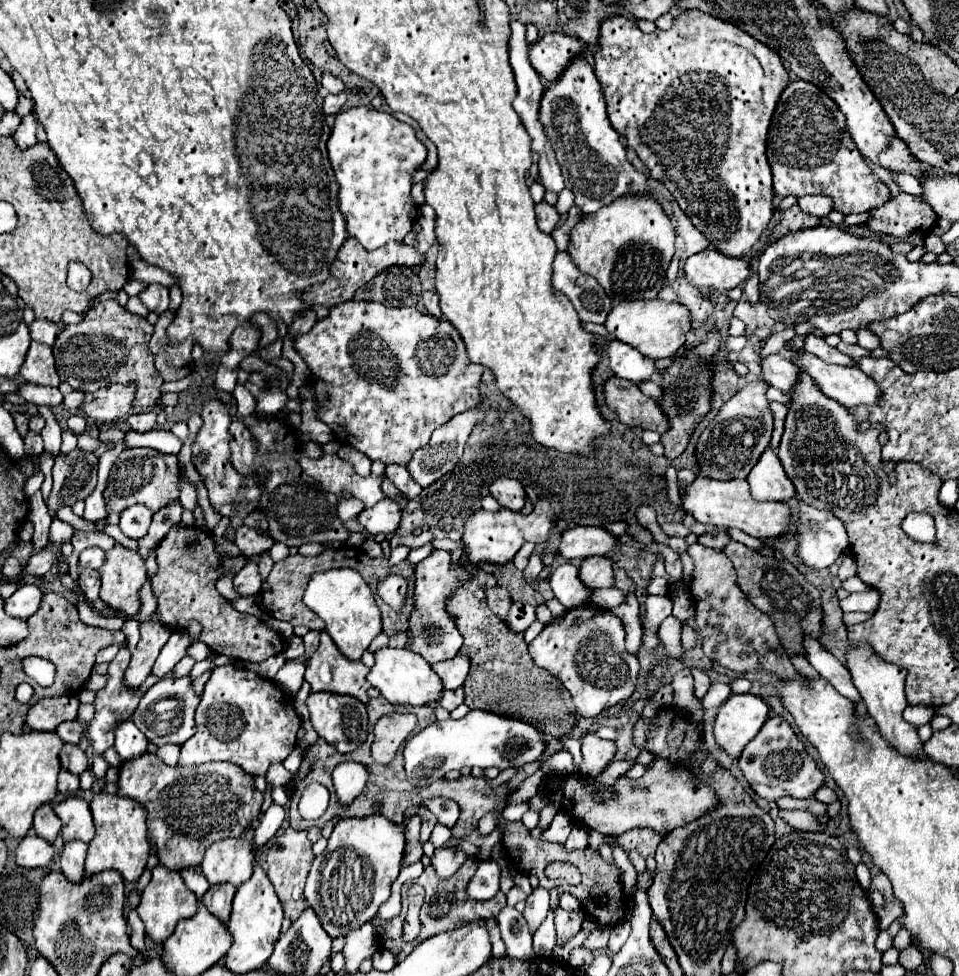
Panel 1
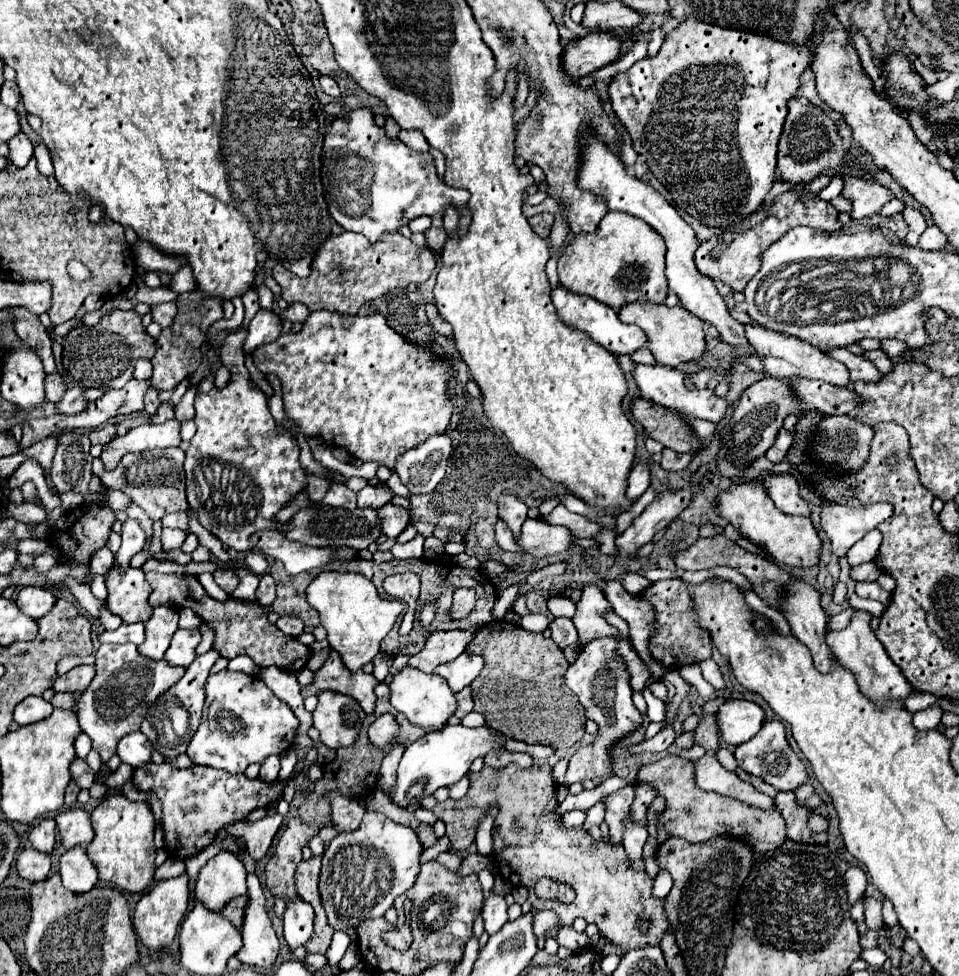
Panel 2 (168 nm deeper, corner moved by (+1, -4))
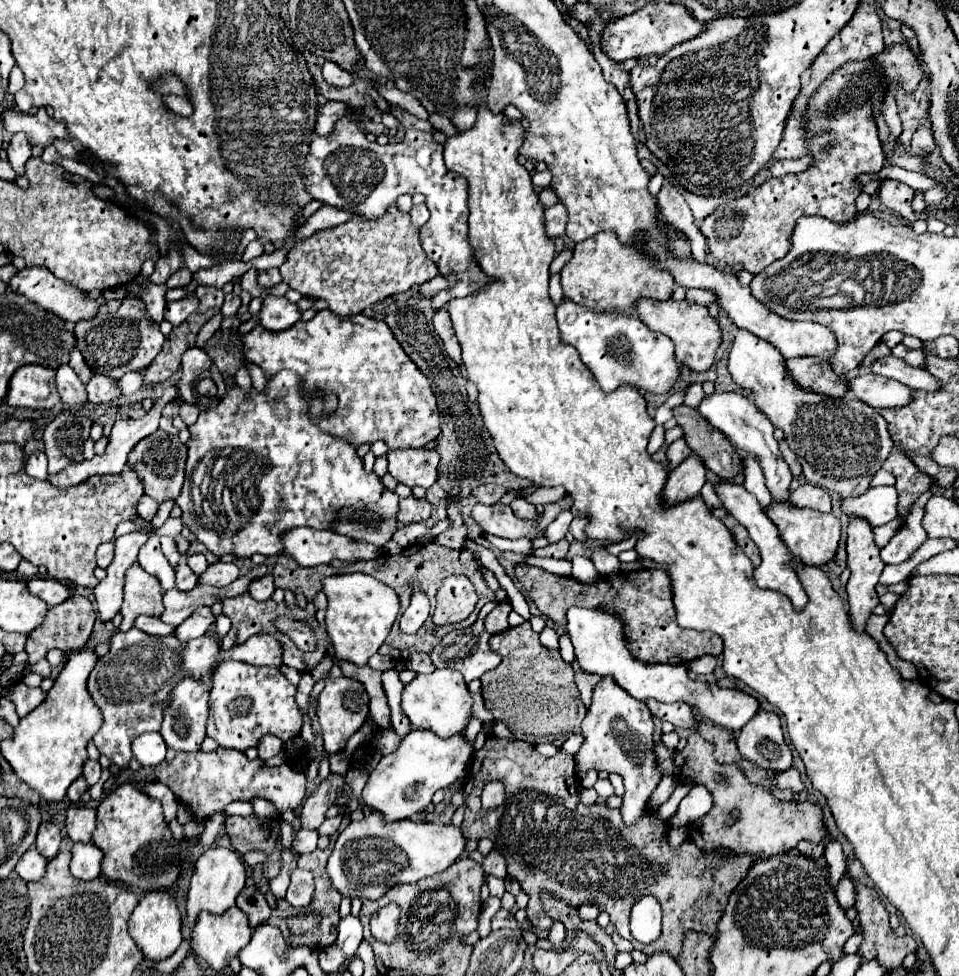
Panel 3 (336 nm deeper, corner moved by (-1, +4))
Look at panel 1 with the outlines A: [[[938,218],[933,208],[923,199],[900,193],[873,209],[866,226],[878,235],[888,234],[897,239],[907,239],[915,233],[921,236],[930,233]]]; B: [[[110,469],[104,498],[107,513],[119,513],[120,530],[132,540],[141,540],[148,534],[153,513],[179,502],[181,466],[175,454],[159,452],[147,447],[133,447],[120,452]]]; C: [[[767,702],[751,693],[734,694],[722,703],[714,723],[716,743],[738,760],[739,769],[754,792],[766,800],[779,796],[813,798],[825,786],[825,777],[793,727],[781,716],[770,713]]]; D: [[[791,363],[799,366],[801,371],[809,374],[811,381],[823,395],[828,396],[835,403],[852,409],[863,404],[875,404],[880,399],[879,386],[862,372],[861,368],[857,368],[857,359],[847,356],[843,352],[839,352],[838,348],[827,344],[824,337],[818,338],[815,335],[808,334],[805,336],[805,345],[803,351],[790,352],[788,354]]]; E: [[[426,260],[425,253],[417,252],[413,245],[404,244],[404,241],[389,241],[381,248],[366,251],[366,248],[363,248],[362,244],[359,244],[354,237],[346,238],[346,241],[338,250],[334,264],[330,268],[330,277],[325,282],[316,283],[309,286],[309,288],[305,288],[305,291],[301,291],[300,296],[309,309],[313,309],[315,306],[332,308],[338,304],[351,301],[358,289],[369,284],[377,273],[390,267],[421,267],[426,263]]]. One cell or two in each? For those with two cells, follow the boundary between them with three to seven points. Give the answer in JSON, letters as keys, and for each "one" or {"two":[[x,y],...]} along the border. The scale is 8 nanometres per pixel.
{"A":"one","B":{"two":[[153,512],[143,503],[134,503],[125,507],[119,513]]},"C":{"two":[[770,713],[757,733],[741,750],[737,758]]},"D":{"two":[[803,351],[811,352],[830,363],[855,366]]},"E":"one"}

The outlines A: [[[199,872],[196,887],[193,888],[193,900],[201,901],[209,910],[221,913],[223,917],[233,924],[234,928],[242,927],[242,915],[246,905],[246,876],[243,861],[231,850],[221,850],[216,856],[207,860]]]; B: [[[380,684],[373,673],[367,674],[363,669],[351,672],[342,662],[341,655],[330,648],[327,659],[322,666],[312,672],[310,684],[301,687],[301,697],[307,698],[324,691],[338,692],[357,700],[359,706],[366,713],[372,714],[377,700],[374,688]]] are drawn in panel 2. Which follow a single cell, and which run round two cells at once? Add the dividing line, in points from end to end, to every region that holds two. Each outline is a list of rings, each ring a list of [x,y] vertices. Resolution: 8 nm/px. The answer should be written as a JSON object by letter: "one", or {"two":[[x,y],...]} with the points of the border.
{"A":{"two":[[245,896],[237,895],[232,897],[219,910],[220,912]]},"B":"one"}

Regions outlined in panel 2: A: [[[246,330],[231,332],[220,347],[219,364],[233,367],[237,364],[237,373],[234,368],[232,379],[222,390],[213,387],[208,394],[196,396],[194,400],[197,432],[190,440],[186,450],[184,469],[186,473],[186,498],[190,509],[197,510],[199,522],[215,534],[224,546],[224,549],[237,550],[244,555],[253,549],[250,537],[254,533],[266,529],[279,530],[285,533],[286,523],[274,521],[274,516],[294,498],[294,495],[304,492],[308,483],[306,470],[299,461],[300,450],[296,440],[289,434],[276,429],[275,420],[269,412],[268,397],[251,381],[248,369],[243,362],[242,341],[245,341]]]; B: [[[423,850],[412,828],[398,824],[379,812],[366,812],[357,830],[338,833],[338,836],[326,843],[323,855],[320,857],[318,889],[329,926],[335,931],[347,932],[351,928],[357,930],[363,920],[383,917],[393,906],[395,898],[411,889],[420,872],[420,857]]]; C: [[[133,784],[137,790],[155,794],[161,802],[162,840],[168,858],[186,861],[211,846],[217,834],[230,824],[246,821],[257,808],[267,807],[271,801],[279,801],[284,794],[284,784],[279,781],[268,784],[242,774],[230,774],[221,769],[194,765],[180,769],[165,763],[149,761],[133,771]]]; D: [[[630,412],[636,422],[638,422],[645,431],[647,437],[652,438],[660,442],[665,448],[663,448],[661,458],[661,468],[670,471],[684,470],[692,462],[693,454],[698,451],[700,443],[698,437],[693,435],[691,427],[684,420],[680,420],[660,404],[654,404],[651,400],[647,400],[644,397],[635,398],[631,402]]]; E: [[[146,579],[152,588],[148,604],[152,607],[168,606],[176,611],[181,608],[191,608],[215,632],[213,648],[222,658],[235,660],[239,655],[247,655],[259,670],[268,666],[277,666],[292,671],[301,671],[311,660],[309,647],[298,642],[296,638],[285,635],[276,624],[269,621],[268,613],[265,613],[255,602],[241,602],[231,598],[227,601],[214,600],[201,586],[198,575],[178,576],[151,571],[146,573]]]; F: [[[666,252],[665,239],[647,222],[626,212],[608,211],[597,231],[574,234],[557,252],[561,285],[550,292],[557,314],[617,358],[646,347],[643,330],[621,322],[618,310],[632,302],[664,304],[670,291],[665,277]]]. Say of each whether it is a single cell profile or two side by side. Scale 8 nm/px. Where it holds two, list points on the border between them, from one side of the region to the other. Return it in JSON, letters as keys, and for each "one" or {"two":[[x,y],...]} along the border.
{"A":"one","B":"one","C":"one","D":{"two":[[665,448],[669,447],[674,451],[690,452],[692,454]]},"E":"one","F":{"two":[[561,285],[577,293],[593,296],[617,311]]}}

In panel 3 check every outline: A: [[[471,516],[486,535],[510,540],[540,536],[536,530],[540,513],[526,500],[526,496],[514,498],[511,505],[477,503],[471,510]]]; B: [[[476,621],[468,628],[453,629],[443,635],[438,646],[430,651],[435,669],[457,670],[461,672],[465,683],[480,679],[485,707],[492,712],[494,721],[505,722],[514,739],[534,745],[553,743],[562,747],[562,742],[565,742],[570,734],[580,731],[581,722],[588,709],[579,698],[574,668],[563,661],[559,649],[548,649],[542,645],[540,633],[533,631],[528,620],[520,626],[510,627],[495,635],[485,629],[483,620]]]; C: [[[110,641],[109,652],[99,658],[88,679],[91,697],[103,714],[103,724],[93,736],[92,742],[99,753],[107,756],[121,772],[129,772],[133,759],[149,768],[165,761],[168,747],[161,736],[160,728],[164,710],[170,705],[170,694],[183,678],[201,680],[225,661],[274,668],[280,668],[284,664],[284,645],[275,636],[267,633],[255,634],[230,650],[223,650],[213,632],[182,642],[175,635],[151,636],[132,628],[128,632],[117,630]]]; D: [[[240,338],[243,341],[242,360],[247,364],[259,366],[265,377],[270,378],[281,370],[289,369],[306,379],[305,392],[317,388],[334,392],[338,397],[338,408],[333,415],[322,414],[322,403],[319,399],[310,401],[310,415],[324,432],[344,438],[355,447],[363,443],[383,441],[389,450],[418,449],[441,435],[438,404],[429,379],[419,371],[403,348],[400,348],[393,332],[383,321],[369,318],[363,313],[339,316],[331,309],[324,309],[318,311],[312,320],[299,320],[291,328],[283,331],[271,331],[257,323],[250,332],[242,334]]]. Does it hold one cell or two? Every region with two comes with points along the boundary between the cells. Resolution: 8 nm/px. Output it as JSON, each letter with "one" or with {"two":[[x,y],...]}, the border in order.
{"A":{"two":[[510,505],[511,510],[521,519],[536,519]]},"B":{"two":[[492,635],[489,646],[501,660],[496,667],[479,678]]},"C":{"two":[[159,731],[153,730],[142,733],[131,743],[131,751],[134,758]]},"D":"one"}

